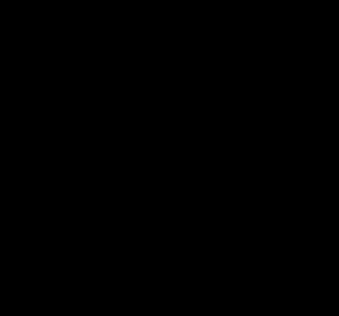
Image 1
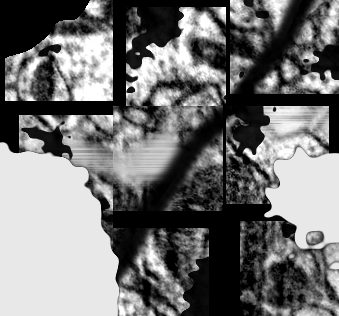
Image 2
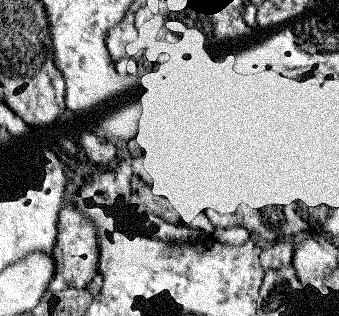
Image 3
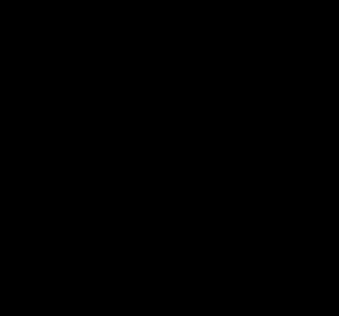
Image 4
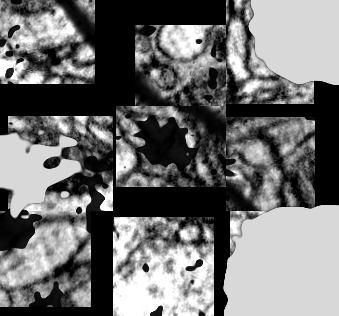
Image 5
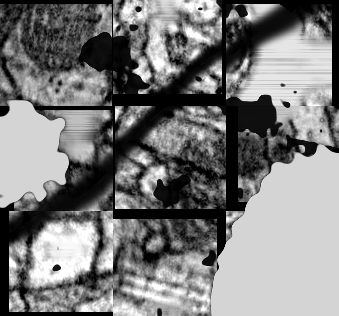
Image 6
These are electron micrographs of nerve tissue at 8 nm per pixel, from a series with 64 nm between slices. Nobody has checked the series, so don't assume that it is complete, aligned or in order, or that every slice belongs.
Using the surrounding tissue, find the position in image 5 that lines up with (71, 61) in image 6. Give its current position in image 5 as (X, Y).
(49, 4)

